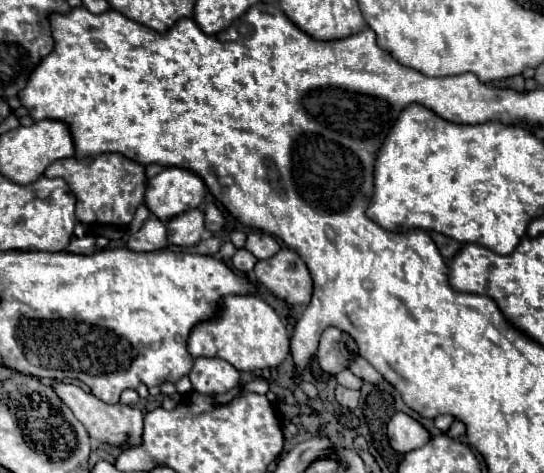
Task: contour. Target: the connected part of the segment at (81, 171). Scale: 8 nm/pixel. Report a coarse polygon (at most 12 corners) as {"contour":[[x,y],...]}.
{"contour":[[119,153],[89,165],[59,159],[81,223],[127,227],[143,203],[145,167]]}

